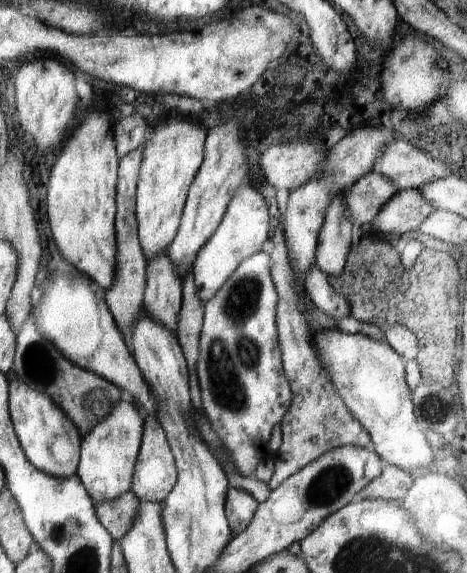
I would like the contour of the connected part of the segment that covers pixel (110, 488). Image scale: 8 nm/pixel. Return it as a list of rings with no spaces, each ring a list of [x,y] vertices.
[[[131,397],[122,399],[114,410],[89,435],[83,437],[78,474],[94,500],[111,501],[133,490],[138,459],[145,441],[145,419],[138,403]]]

